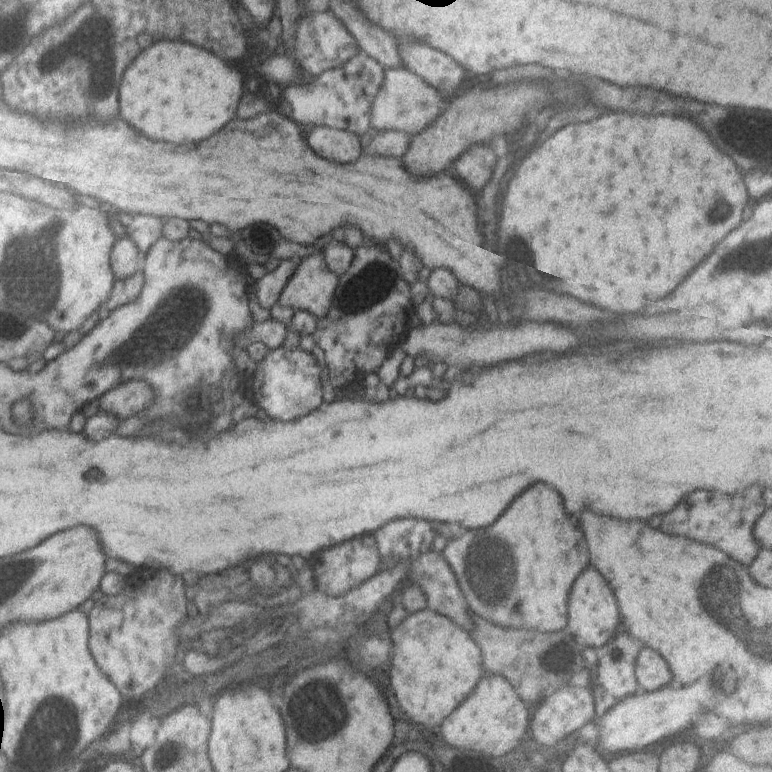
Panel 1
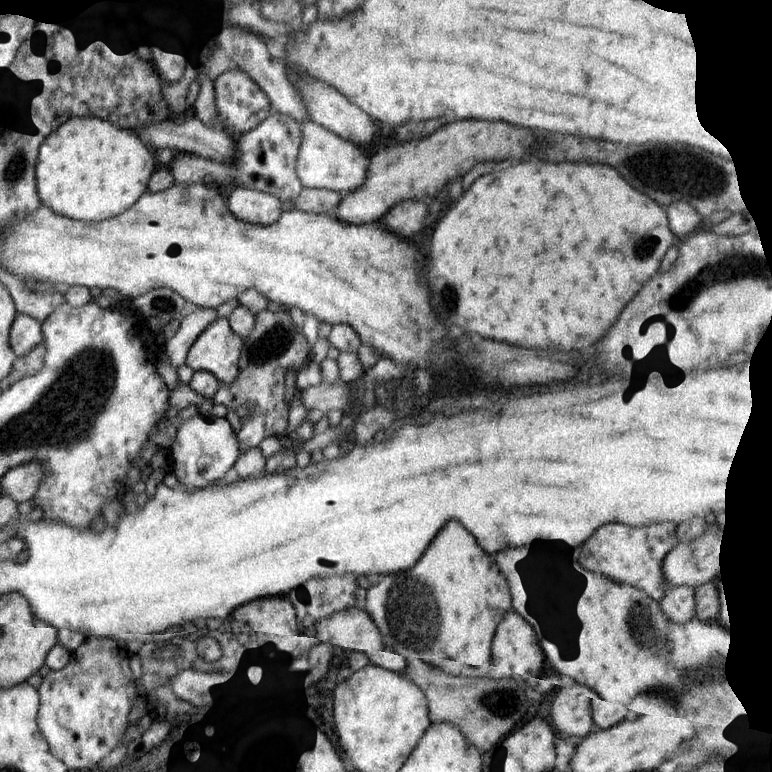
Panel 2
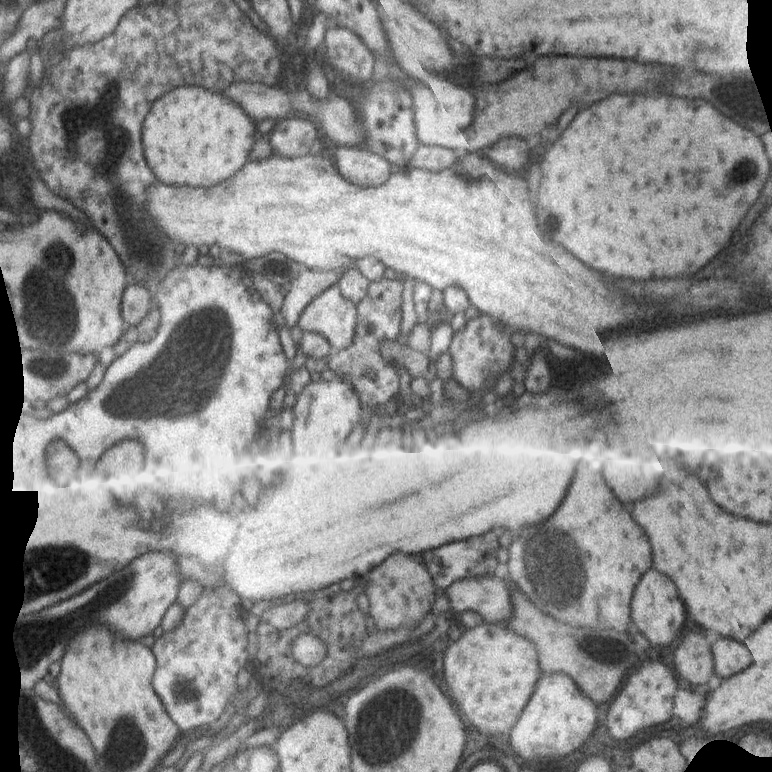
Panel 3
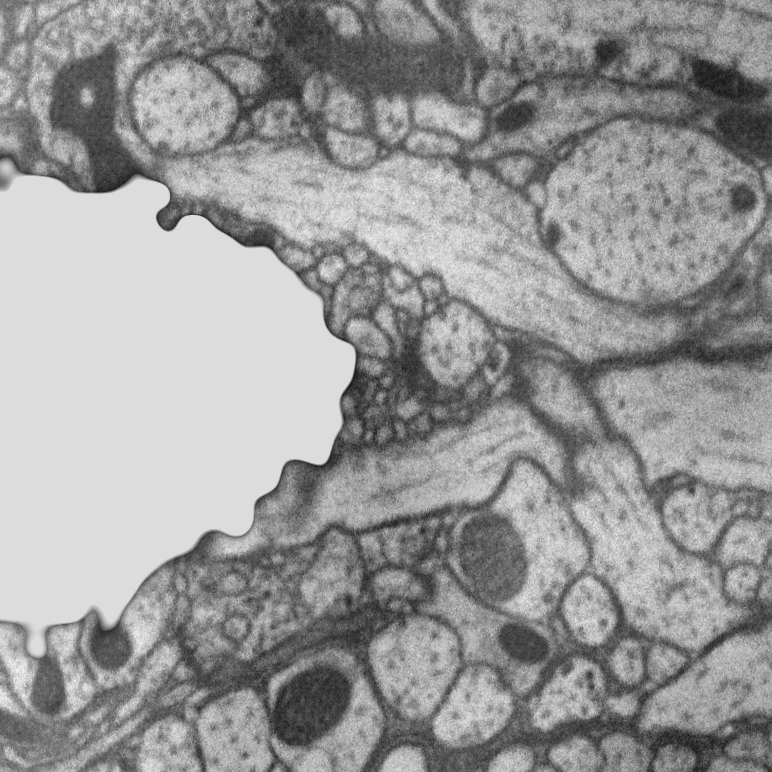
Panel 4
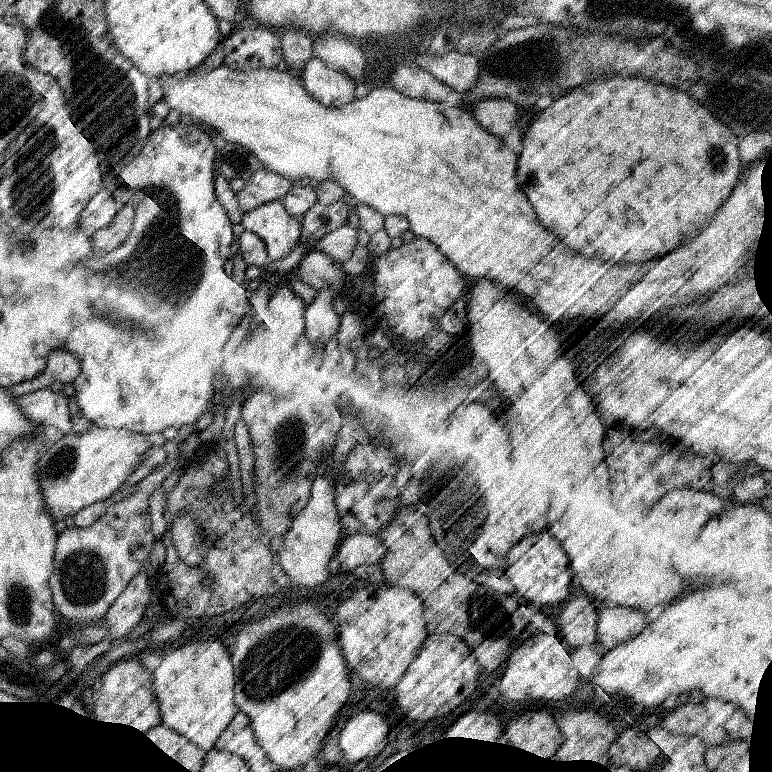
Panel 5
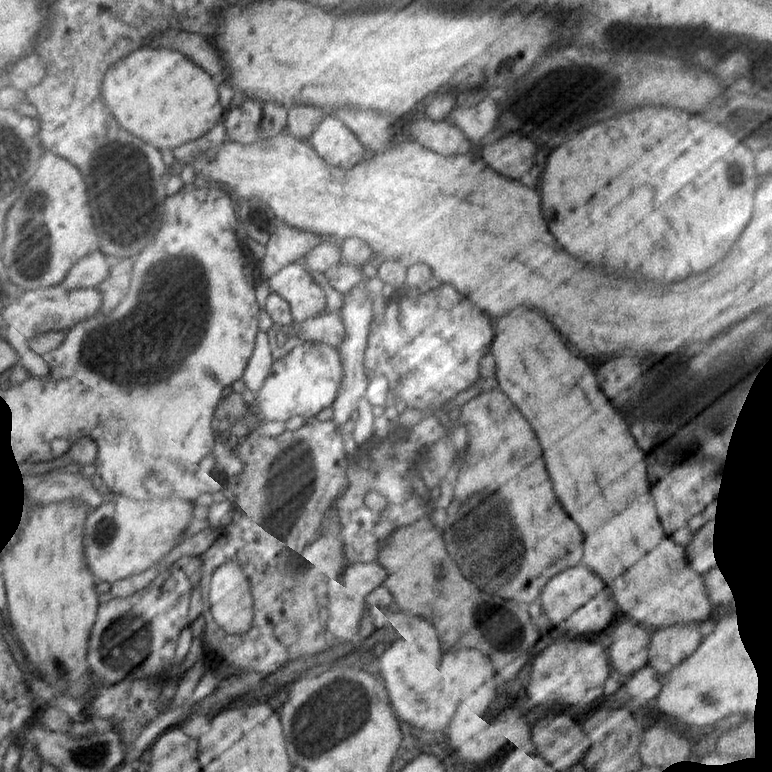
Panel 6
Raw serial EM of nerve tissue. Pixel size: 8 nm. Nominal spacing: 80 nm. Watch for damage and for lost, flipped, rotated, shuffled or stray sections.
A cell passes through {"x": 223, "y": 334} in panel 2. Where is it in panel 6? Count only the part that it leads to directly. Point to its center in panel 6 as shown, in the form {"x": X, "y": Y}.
{"x": 305, "y": 299}

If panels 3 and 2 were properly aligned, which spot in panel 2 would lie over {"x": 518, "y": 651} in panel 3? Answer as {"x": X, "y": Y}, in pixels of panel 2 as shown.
{"x": 405, "y": 697}

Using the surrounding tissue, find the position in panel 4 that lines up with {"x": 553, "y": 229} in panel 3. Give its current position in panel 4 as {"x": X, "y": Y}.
{"x": 545, "y": 247}

